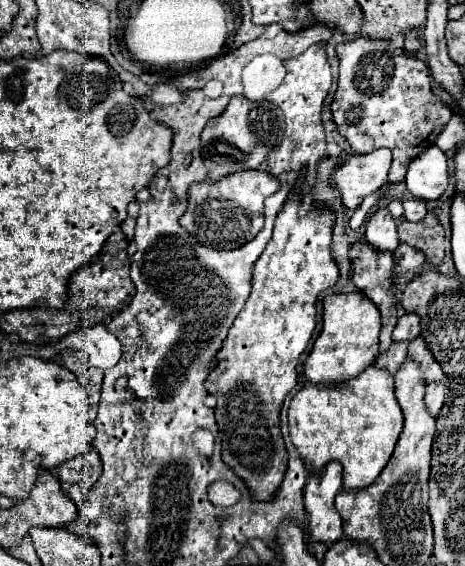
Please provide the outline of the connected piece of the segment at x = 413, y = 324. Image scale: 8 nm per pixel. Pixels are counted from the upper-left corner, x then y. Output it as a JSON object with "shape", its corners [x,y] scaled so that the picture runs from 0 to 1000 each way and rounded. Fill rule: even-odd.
{"shape":[[[869,553],[847,578],[843,599],[847,602],[886,602],[903,592],[903,560],[895,553]]]}

